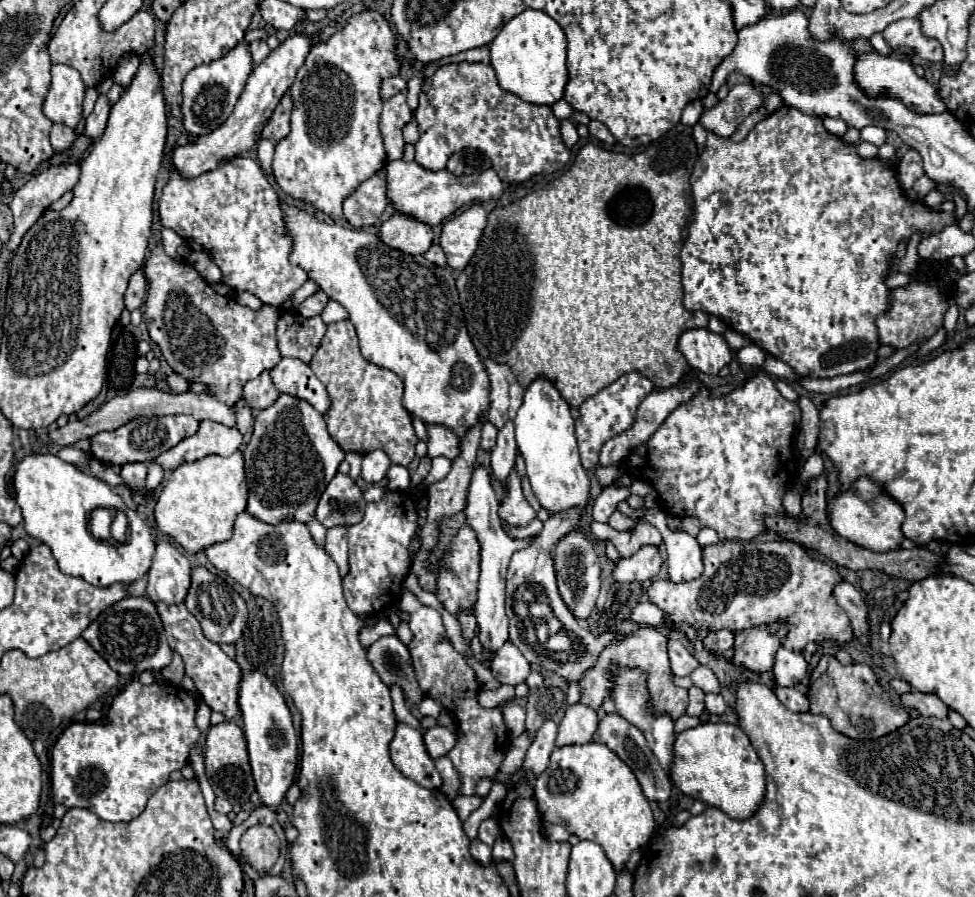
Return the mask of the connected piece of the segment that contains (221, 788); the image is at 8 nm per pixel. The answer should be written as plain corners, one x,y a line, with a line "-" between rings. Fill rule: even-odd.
224,721
220,725
210,727
204,741
204,759
206,759
206,777
216,797
224,797
230,803
240,803
246,809
250,803
250,795
254,793
254,779
252,779
252,771
248,763
246,741
244,741
242,729
232,721

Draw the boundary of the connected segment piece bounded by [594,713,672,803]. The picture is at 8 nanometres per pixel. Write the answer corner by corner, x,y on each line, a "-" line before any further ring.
614,713
614,715
606,715
604,721
598,723
598,733
596,733
594,741
596,741
596,743
604,743
606,747
610,747
610,749
632,769
632,773
636,775
636,779
638,779
638,783
640,783
640,787
642,787
642,791
644,791
644,797
646,797
648,801
658,801
658,803
668,801
672,783
670,783
668,775
662,771
662,767
658,765
654,753
652,753
650,747
646,745
646,739
644,739
644,735
642,735
642,731
640,731
638,727
630,725
624,717
620,717
620,715
616,715
616,713

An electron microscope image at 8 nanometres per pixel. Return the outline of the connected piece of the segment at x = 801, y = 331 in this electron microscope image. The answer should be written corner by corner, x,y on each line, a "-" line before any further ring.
784,105
764,121
760,121
740,143
708,133
706,149
694,165
690,185
694,191
696,209
694,209
694,223
690,225
690,235
680,251
684,307
688,311
704,311
708,315
720,317
728,329
736,329
738,333
746,335
752,343
756,343
760,349
764,349
768,355
788,363
798,375
812,379
830,379
836,375
848,375
872,367
876,363
880,341
878,341
878,329
874,325
874,319
888,309
890,291
884,283
884,275
892,271
888,265
888,257
892,257
896,253
898,243
902,239
908,239
914,231
924,231
924,235
930,235
954,223
952,213
930,213
926,205
906,199
896,181
894,169
886,167
878,157
864,161
862,157
856,155
854,145
844,145
838,137
828,133
822,127
820,117
806,115
788,105

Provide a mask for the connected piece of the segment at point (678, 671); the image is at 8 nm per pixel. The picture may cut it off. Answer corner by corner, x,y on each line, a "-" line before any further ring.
668,639
668,655
672,663
672,673
676,677
690,675
700,665
692,655
692,651
686,647
686,643
680,639

